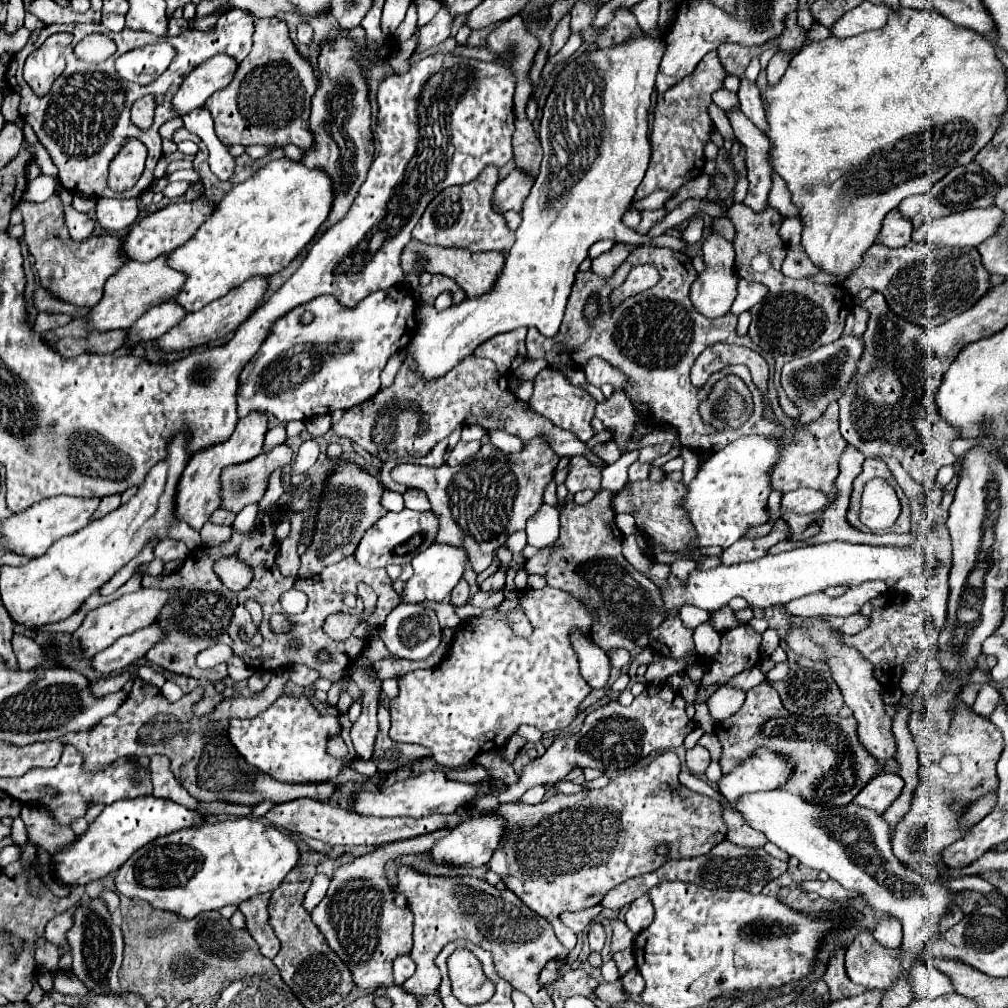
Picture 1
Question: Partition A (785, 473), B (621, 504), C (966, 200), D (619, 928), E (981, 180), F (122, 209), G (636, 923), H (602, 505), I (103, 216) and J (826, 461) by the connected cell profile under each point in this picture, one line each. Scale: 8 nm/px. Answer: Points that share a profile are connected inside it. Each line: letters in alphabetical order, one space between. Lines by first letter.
A J
B
C E
D
F I
G
H

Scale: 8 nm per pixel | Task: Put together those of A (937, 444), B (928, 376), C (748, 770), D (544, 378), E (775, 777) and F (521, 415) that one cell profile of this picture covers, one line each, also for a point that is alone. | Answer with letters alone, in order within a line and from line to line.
A B
C E
D
F

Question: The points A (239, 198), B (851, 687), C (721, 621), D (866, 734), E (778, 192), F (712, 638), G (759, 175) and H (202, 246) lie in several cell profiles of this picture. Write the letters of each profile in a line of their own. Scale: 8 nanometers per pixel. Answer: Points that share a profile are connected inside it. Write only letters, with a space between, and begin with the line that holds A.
A H
B D
C
E
F
G

